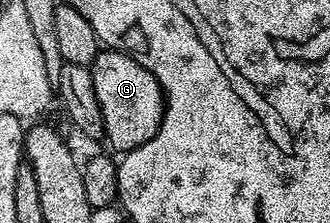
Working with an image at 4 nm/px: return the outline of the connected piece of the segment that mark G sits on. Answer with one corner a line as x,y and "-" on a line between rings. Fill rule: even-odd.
102,48
89,69
91,79
95,83
95,97
99,99
99,109
103,119
104,140
109,140
113,149
118,149
118,154
130,153
135,147
143,147
157,134
161,126
161,117
165,114
165,94
161,92
161,85
137,60
128,53
121,53
118,49

